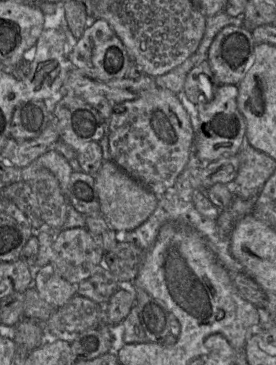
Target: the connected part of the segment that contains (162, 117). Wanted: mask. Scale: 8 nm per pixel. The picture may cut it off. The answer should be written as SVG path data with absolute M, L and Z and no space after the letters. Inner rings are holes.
M163 88L148 90L134 100L113 108L109 119L111 161L133 179L161 197L186 167L195 133L178 96Z

